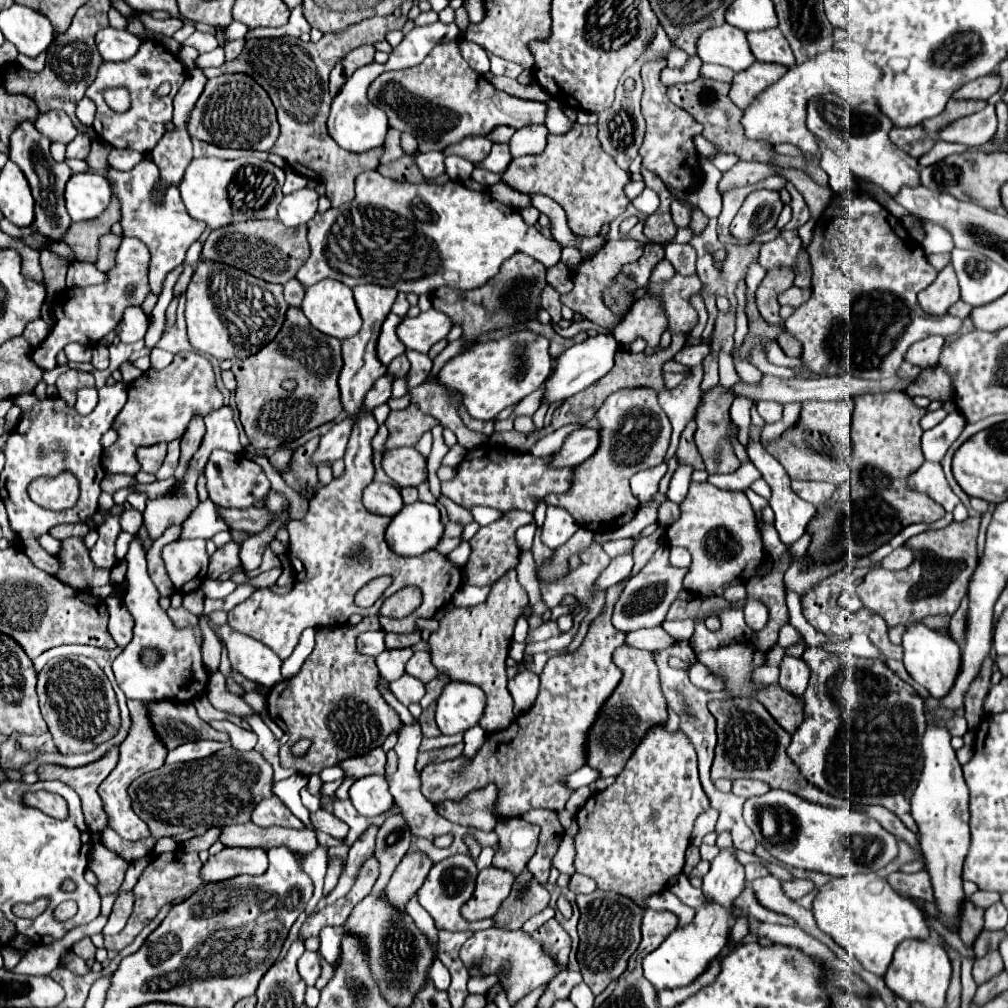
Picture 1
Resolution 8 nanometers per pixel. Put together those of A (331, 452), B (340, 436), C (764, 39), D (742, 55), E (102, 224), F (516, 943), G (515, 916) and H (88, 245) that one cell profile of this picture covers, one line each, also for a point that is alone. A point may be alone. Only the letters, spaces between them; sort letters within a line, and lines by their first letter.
A B
C
D
E H
F
G

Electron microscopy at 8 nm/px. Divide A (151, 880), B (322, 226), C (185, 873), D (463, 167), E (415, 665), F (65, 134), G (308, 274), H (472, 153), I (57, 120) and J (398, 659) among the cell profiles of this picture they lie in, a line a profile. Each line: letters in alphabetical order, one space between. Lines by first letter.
A C
B G
D
E
F I
H
J

